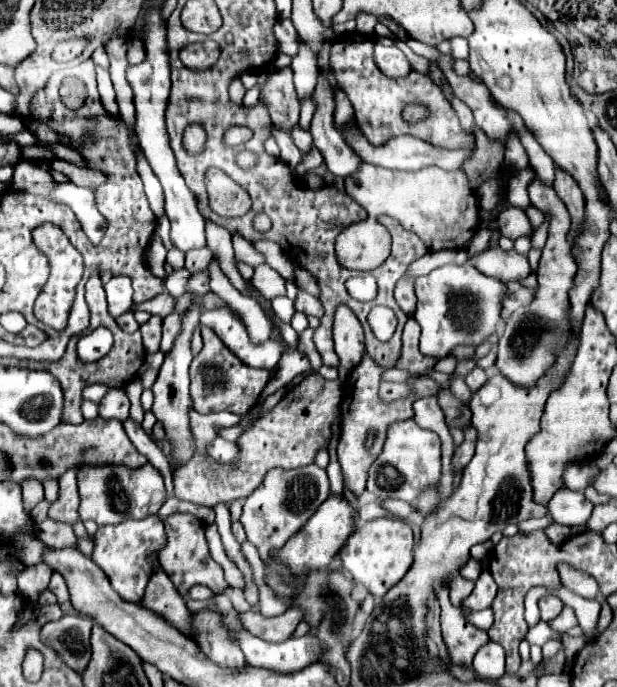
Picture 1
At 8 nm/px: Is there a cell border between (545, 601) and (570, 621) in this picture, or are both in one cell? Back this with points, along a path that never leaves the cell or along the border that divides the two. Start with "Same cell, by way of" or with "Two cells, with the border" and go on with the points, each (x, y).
Two cells, with the border (550, 623), (552, 620), (554, 620), (554, 618), (557, 618), (562, 613), (562, 610), (565, 608), (565, 606)

